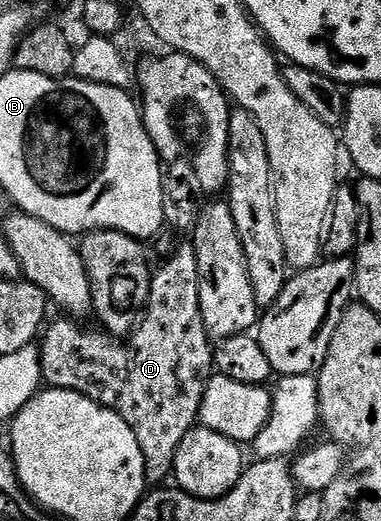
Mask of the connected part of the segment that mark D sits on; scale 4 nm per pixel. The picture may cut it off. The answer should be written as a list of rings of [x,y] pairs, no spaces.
[[[192,243],[179,245],[173,257],[158,272],[156,269],[152,273],[145,311],[124,342],[104,330],[88,332],[77,324],[80,323],[73,318],[58,318],[44,329],[39,340],[42,381],[49,388],[78,392],[105,408],[115,410],[115,414],[135,430],[135,439],[139,441],[139,450],[143,450],[145,459],[146,481],[153,486],[164,485],[168,481],[165,479],[173,476],[173,460],[177,456],[179,442],[183,442],[198,423],[205,385],[214,371],[214,345],[203,326],[199,306],[199,266]]]

